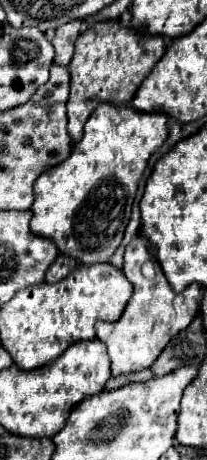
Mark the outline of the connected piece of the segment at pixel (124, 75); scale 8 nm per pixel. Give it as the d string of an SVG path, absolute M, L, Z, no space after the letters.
M116 21L96 23L92 29L86 29L76 39L76 51L68 65L70 71L70 97L68 107L68 133L72 143L78 143L84 135L84 125L98 103L126 105L132 101L142 79L148 77L156 61L164 55L164 39L148 33L132 33L130 29L120 29Z

